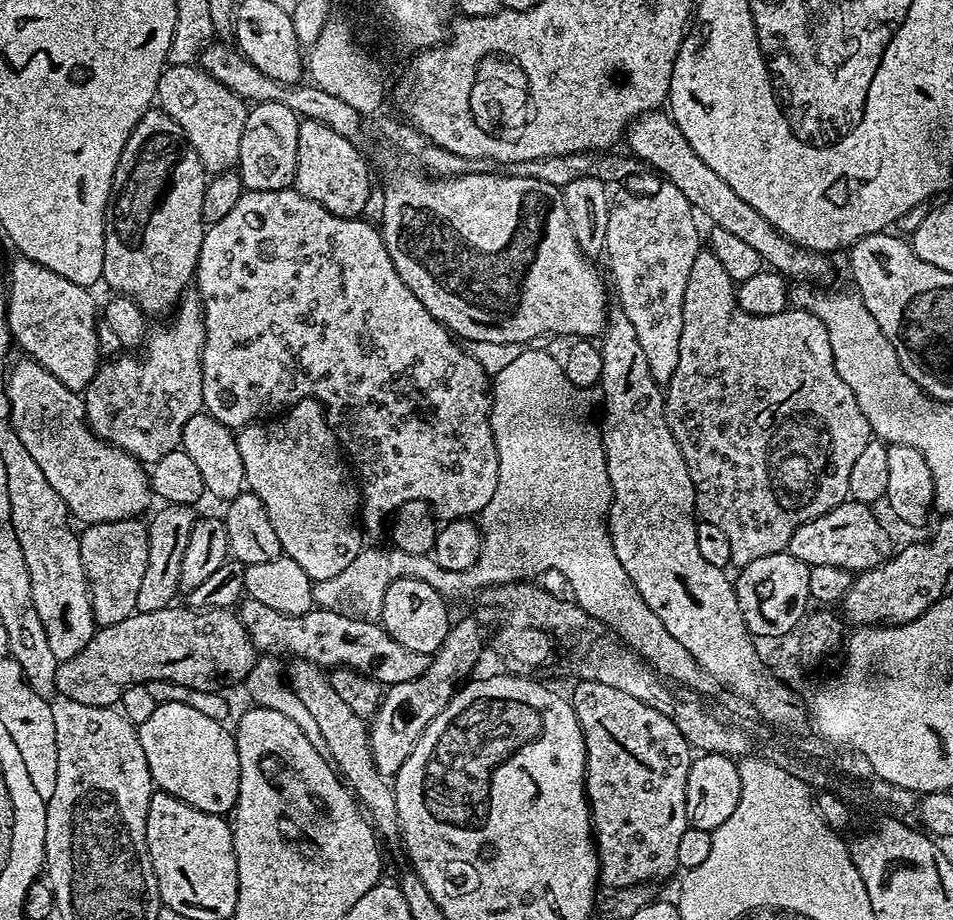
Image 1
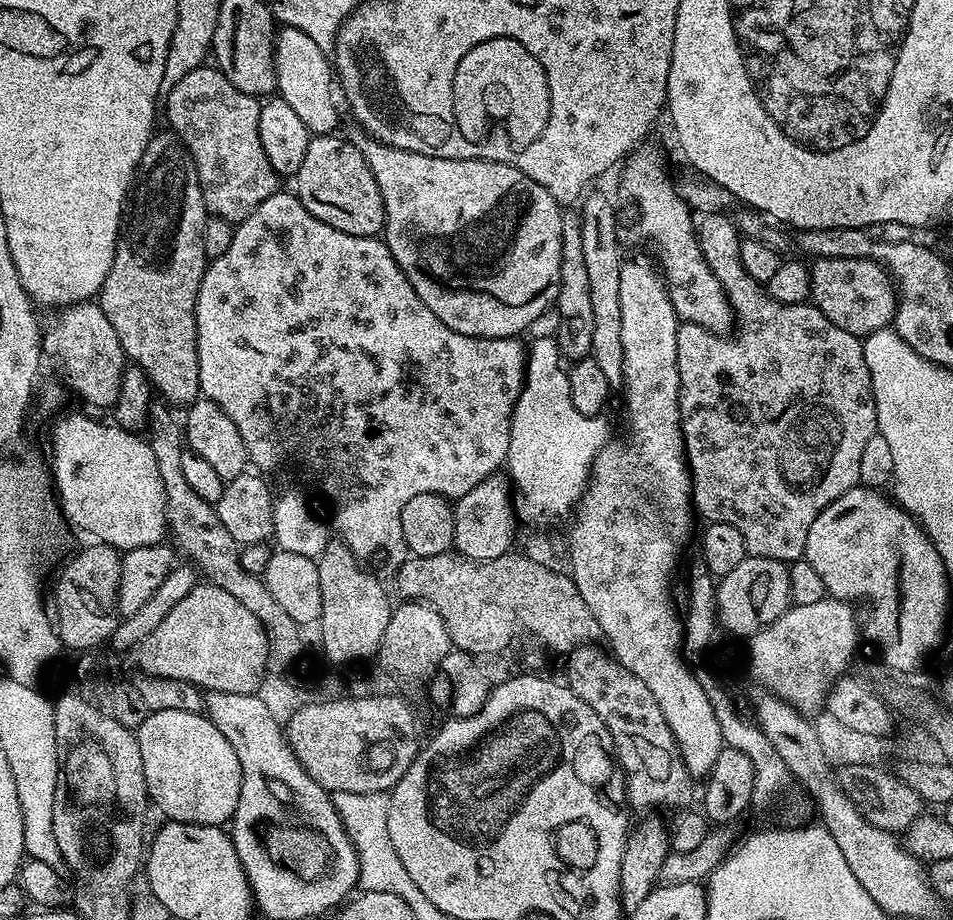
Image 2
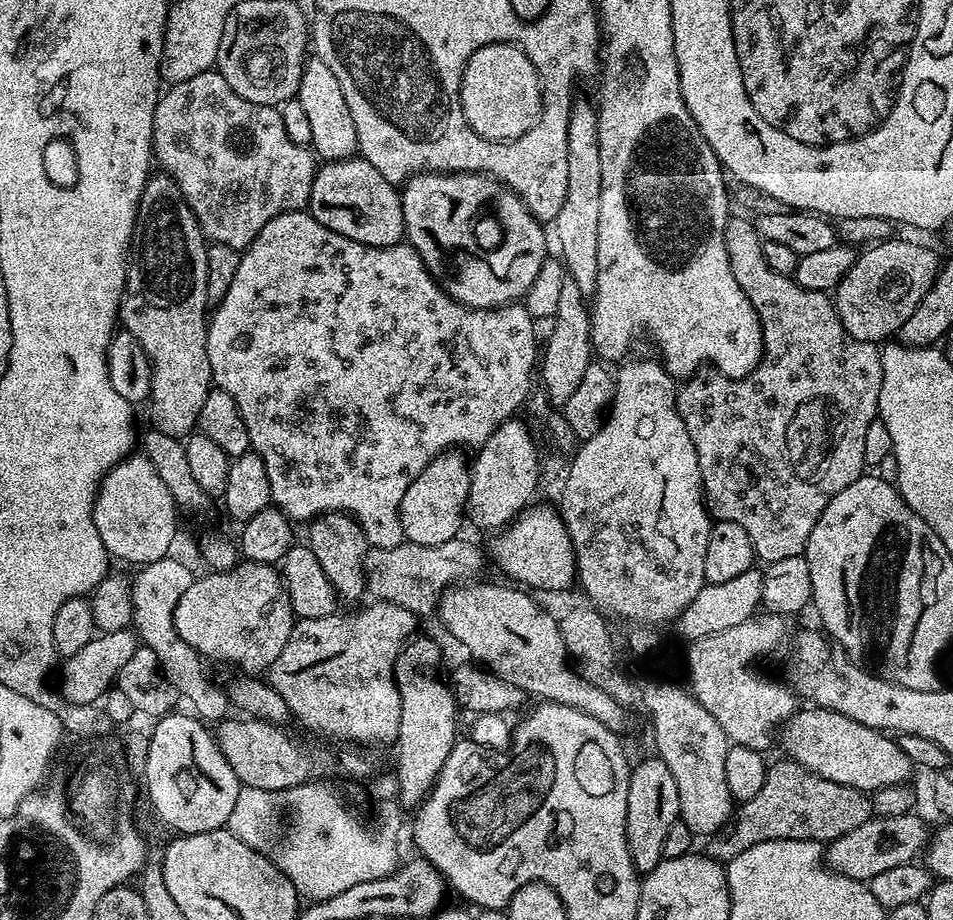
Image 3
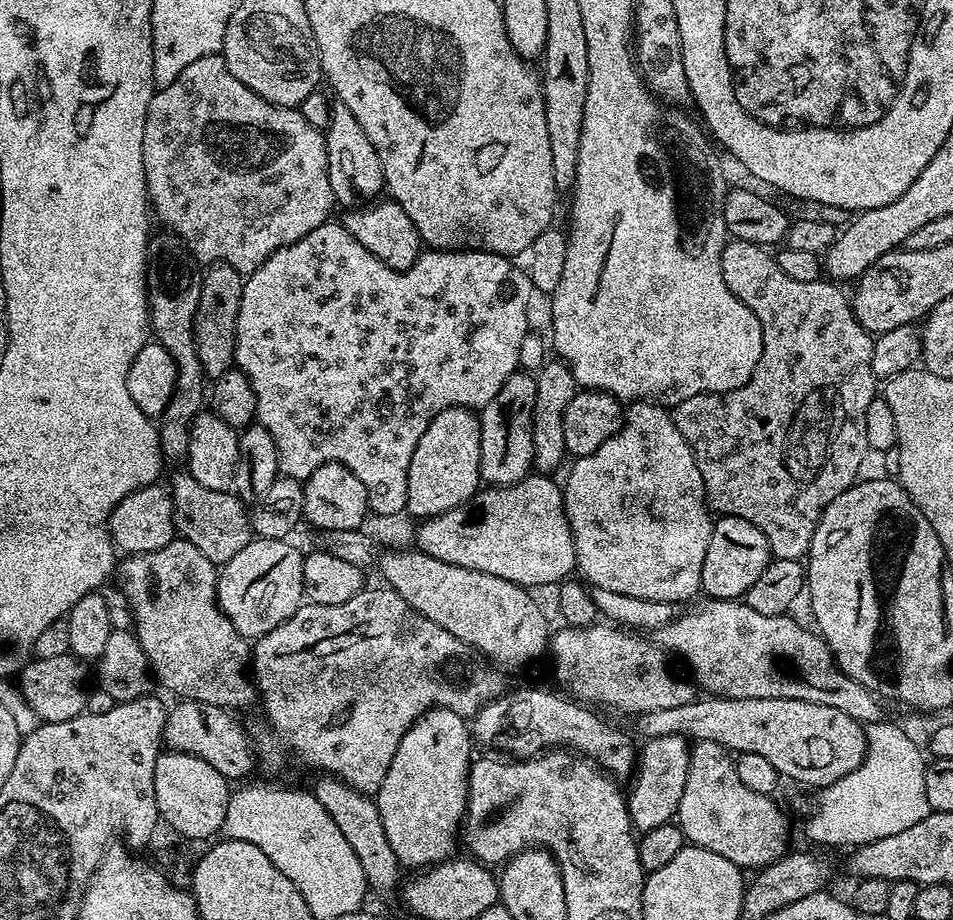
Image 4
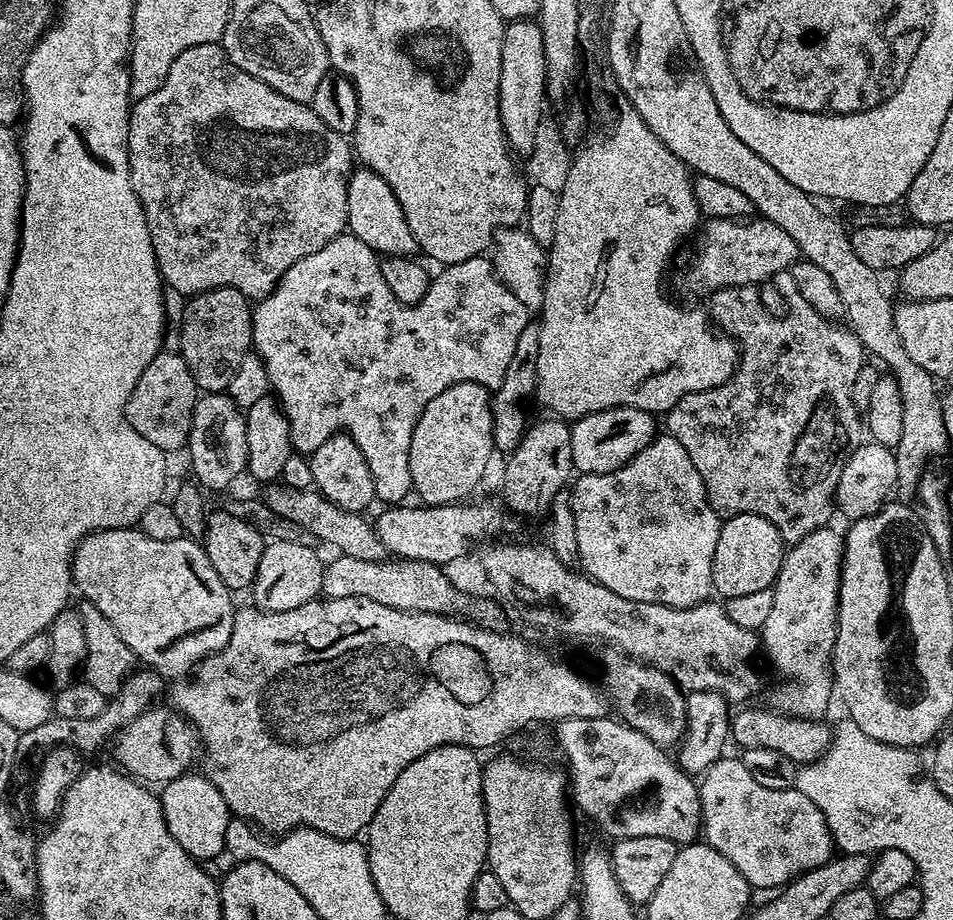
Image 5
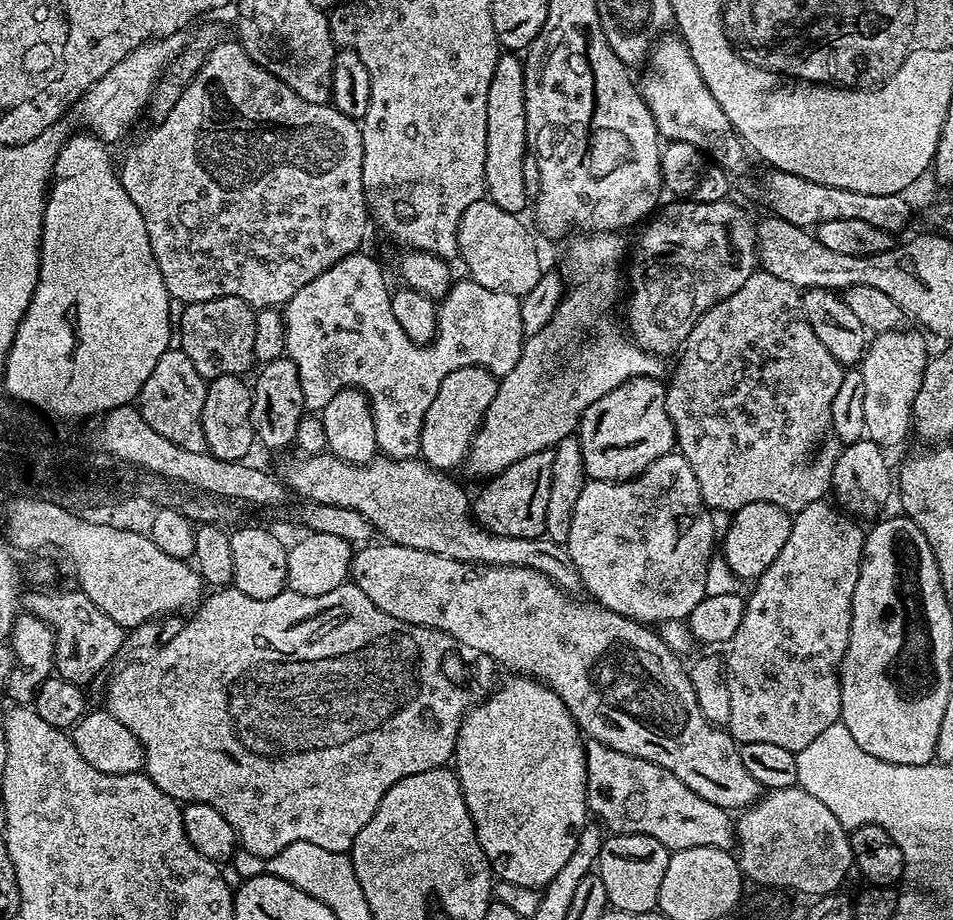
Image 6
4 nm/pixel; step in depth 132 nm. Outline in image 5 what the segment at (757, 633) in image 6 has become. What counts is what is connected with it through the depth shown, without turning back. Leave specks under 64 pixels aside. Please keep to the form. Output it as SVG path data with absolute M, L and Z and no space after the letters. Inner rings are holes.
M831 526L815 528L784 553L778 578L771 587L774 602L770 614L758 630L763 655L768 655L773 670L784 679L768 692L766 704L773 712L807 720L825 715L834 692L832 651L843 565L844 536Z

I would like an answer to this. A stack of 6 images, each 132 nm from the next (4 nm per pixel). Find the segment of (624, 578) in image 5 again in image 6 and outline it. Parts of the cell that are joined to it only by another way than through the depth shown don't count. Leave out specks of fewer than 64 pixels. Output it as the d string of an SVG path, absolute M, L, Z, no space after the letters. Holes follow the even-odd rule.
M673 450L658 462L650 462L645 472L639 472L632 480L588 480L570 518L566 551L578 570L583 591L588 591L587 595L603 608L649 626L659 626L667 620L687 621L694 606L706 596L706 570L718 548L712 518L690 462L680 451Z

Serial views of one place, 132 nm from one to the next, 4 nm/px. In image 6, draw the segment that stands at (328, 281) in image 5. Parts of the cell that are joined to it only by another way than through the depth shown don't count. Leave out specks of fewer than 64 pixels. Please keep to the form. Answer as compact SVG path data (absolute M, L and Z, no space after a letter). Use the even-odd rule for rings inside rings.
M358 251L342 258L337 264L330 266L322 274L318 274L318 278L314 278L314 282L306 282L306 286L302 286L302 290L298 290L298 294L294 294L294 298L290 298L288 303L283 305L282 315L286 326L286 355L298 368L298 378L302 380L304 407L309 413L316 414L323 410L326 402L337 390L343 387L356 388L368 397L368 405L372 408L377 449L387 459L410 460L420 451L420 431L422 430L422 422L426 418L426 410L430 410L430 402L434 402L434 394L438 394L438 386L442 386L442 378L446 378L446 374L454 374L454 370L462 370L466 366L478 366L485 368L490 375L499 378L510 374L510 370L514 370L514 366L518 366L518 358L522 354L526 339L523 332L522 316L519 313L521 297L509 296L502 291L484 288L469 278L463 278L462 281L459 279L453 283L452 289L445 294L444 299L439 301L436 309L436 336L432 339L432 343L416 344L410 338L406 338L398 318L394 318L390 287L388 288L387 282L384 281L384 272L380 269L379 262L372 256L364 255L363 251Z

